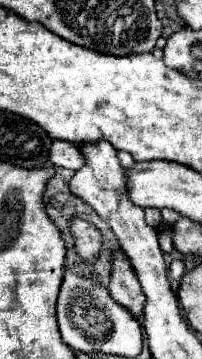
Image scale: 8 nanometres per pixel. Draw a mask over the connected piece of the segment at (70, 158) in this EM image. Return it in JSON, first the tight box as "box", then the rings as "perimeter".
{"box":[50,140,84,170],"perimeter":[[[54,140],[52,148],[50,148],[50,162],[60,168],[80,170],[84,166],[84,154],[76,144],[70,144],[64,140]]]}

